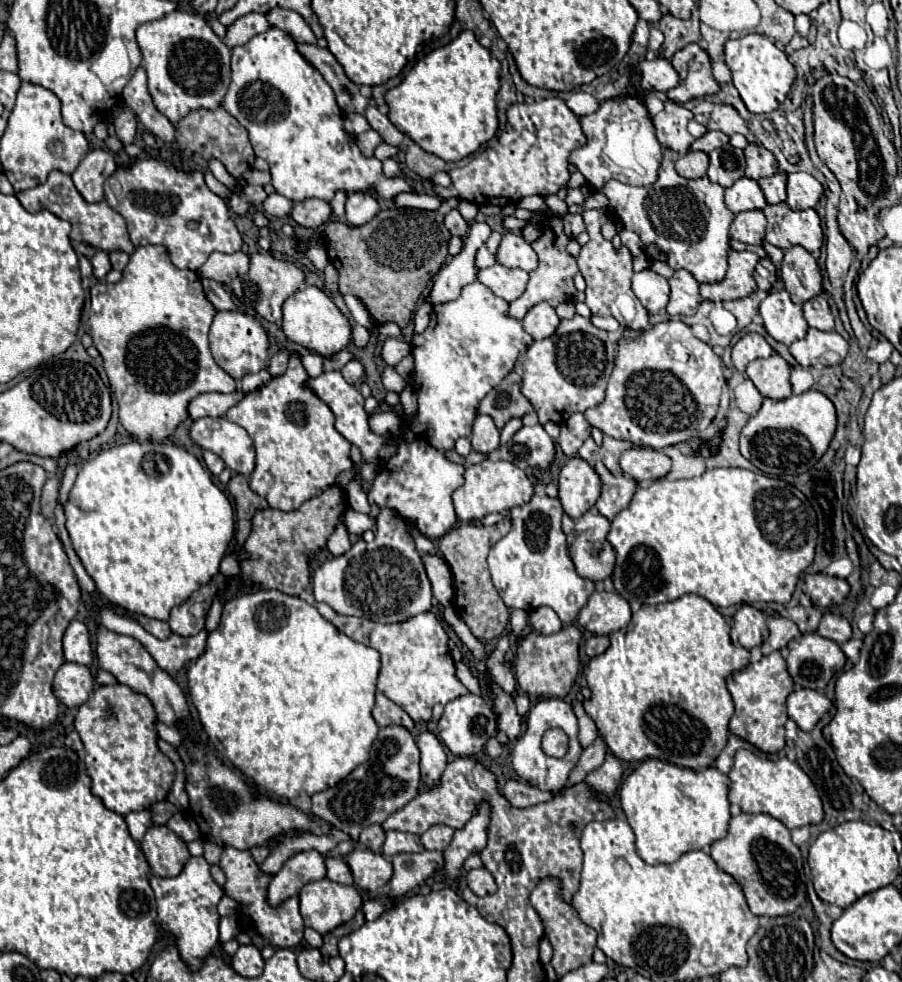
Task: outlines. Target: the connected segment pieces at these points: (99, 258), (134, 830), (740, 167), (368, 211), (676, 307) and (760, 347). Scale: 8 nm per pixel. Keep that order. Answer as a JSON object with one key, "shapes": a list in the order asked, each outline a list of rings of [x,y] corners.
{"shapes":[[[[97,251],[91,259],[93,266],[93,276],[97,279],[104,279],[111,270],[109,255],[103,251]]],[[[140,811],[140,813],[128,813],[126,817],[126,823],[128,823],[128,829],[130,829],[130,835],[136,843],[142,841],[146,829],[150,829],[154,825],[152,821],[152,813],[150,811]]],[[[724,145],[720,149],[714,149],[708,153],[710,157],[710,167],[708,167],[708,179],[722,185],[730,187],[734,181],[744,177],[744,151],[734,149],[732,145]]],[[[348,193],[346,201],[346,219],[350,225],[364,225],[368,223],[376,213],[380,211],[380,205],[372,193]]],[[[678,269],[668,279],[670,281],[670,303],[666,307],[668,315],[694,315],[702,297],[698,293],[700,283],[694,279],[690,271]]],[[[746,333],[734,347],[732,347],[732,365],[736,371],[744,373],[746,365],[758,357],[770,357],[774,349],[766,343],[766,339],[758,333]]]]}

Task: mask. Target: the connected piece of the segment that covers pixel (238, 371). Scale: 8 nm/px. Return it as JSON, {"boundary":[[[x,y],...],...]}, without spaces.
{"boundary":[[[216,311],[214,323],[210,327],[210,351],[214,361],[236,381],[240,381],[248,373],[256,373],[268,367],[269,356],[268,333],[256,317],[242,311]]]}

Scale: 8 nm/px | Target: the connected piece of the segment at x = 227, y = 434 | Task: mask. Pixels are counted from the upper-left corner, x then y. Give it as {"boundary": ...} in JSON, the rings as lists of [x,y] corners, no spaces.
{"boundary":[[[204,417],[190,425],[190,439],[212,453],[216,453],[232,471],[250,475],[254,471],[254,443],[250,435],[226,417]]]}

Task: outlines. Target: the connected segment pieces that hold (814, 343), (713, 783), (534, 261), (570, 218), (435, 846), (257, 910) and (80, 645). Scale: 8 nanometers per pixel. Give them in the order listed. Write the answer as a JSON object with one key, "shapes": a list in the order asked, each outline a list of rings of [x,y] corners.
{"shapes":[[[[808,329],[808,335],[790,345],[790,353],[802,367],[830,367],[842,363],[848,343],[836,331]]],[[[646,759],[634,773],[630,773],[622,787],[620,787],[620,803],[628,817],[630,827],[636,835],[636,853],[646,863],[674,863],[680,855],[696,849],[704,849],[712,845],[714,841],[722,839],[728,833],[728,821],[730,821],[730,779],[728,775],[720,773],[714,767],[708,767],[704,771],[684,769],[672,763],[664,763],[658,759]]],[[[506,233],[496,253],[496,261],[504,267],[518,267],[524,271],[534,271],[538,267],[538,255],[532,245],[516,233]]],[[[568,213],[564,215],[564,231],[570,235],[570,237],[576,237],[584,231],[584,221],[582,221],[582,215],[580,213]]],[[[434,825],[420,839],[422,839],[422,845],[428,851],[444,851],[448,847],[448,843],[452,841],[452,835],[454,835],[452,827],[448,827],[448,825]]],[[[226,847],[222,851],[220,867],[226,873],[226,885],[224,891],[232,899],[240,903],[240,927],[244,933],[248,933],[258,949],[270,945],[270,947],[296,947],[302,941],[304,933],[304,921],[298,911],[298,897],[290,897],[280,907],[270,907],[266,903],[266,889],[270,883],[270,875],[264,875],[260,867],[254,863],[248,851],[240,851],[234,847]]],[[[72,619],[70,625],[66,627],[64,639],[64,659],[80,665],[90,665],[92,663],[92,643],[90,643],[90,631],[84,621]]]]}

